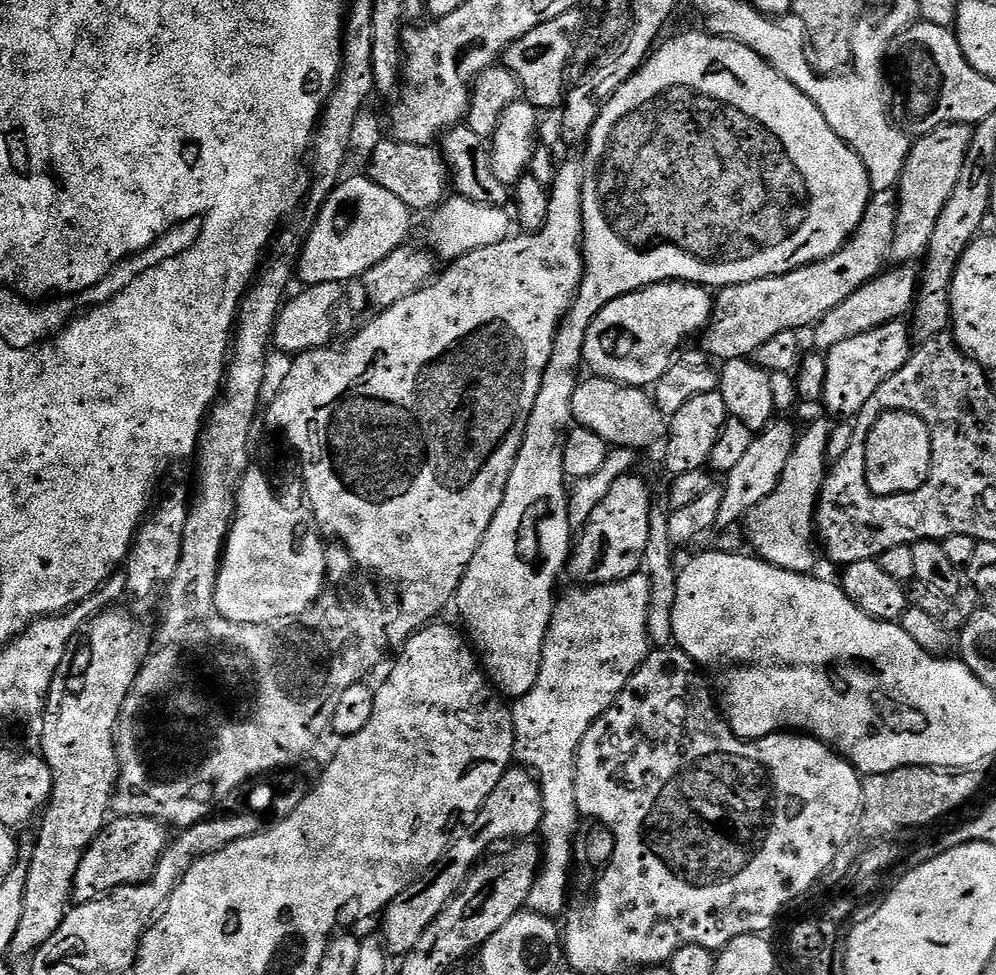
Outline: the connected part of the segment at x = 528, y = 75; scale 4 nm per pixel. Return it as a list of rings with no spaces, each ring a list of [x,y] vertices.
[[[575,7],[566,14],[558,14],[558,18],[550,18],[550,22],[542,22],[530,34],[526,34],[504,51],[503,67],[511,70],[520,83],[523,99],[533,104],[537,110],[561,107],[566,95],[566,77],[572,63],[572,55],[576,53],[576,41],[586,23],[585,13]]]

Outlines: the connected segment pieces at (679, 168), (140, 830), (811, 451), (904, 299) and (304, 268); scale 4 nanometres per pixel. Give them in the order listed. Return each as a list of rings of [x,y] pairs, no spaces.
[[[707,31],[684,32],[673,38],[669,44],[661,43],[654,54],[649,55],[644,65],[636,71],[626,83],[606,102],[598,122],[594,122],[592,132],[588,135],[586,147],[583,149],[584,166],[583,182],[583,218],[584,234],[582,237],[582,255],[584,257],[584,276],[580,279],[580,288],[576,292],[571,308],[560,322],[556,331],[556,341],[550,354],[550,362],[542,374],[542,386],[538,386],[538,398],[534,398],[534,410],[530,414],[530,422],[526,426],[526,434],[522,446],[518,450],[518,458],[512,467],[508,485],[502,498],[502,506],[494,514],[474,558],[464,570],[460,589],[454,597],[454,608],[460,611],[464,619],[463,627],[469,633],[471,643],[486,669],[486,675],[493,688],[508,698],[519,698],[527,694],[538,682],[538,670],[542,666],[542,650],[548,627],[552,625],[554,601],[557,599],[556,579],[560,571],[565,571],[574,547],[574,526],[568,513],[568,494],[564,475],[564,447],[568,444],[568,436],[572,433],[572,403],[574,390],[582,379],[580,368],[584,364],[584,343],[586,334],[594,322],[594,318],[610,302],[619,296],[649,288],[652,284],[666,284],[669,280],[683,280],[685,284],[699,284],[712,290],[727,288],[729,284],[745,284],[771,276],[781,276],[790,270],[798,270],[807,264],[830,258],[855,232],[862,222],[862,214],[868,205],[870,189],[868,172],[862,166],[858,154],[826,122],[822,110],[814,106],[798,86],[794,86],[779,72],[774,70],[758,53],[750,50],[737,40],[725,36],[713,36]]]
[[[116,816],[96,835],[78,866],[78,874],[72,887],[76,904],[96,900],[108,892],[127,884],[140,884],[150,879],[162,854],[170,843],[169,825],[163,820],[145,816]]]
[[[816,420],[808,429],[803,429],[802,435],[797,439],[796,448],[790,454],[790,462],[786,462],[786,470],[774,490],[768,498],[758,502],[754,510],[750,510],[746,517],[746,540],[751,551],[767,564],[778,566],[782,570],[791,572],[811,573],[816,564],[816,552],[818,556],[818,544],[814,539],[816,532],[816,501],[820,499],[820,488],[824,485],[826,475],[826,461],[828,460],[828,439],[832,433],[833,425],[824,420]]]
[[[912,266],[892,267],[875,276],[866,286],[854,290],[854,294],[846,298],[846,302],[834,306],[834,310],[830,310],[820,319],[820,323],[814,328],[817,349],[833,348],[838,342],[846,342],[846,338],[866,334],[872,328],[889,324],[890,321],[907,317],[911,313],[918,291],[917,269],[912,269],[915,268]]]
[[[367,175],[341,179],[320,207],[316,224],[303,241],[298,261],[299,279],[301,276],[308,286],[322,282],[359,281],[366,270],[378,266],[378,262],[394,254],[394,250],[405,247],[407,240],[404,239],[412,228],[412,219],[412,209],[398,198],[398,194],[382,190],[382,186],[368,179]]]

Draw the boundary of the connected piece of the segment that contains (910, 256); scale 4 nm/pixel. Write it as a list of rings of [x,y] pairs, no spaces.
[[[944,124],[938,130],[919,137],[908,151],[898,185],[900,209],[896,237],[892,243],[893,261],[916,262],[927,256],[934,226],[958,183],[962,162],[966,162],[966,150],[970,150],[972,130],[973,125],[970,124]]]

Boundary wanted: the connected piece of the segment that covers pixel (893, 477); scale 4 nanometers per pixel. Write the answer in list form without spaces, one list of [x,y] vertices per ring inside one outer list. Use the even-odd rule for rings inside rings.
[[[886,410],[867,436],[864,465],[868,489],[875,496],[896,496],[918,490],[932,465],[932,439],[924,420],[913,412]]]

